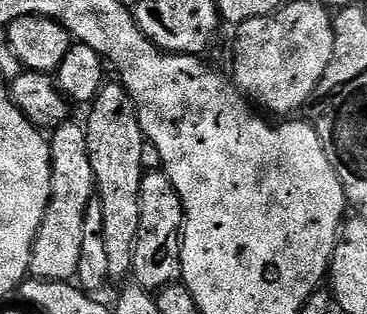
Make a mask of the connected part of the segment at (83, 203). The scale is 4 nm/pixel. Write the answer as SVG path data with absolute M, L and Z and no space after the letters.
M75 120L66 121L51 131L50 204L32 245L30 274L33 278L42 278L46 282L66 282L75 279L78 272L78 256L82 252L82 224L96 188L94 172L90 168L87 135L87 129L81 123L79 126Z

